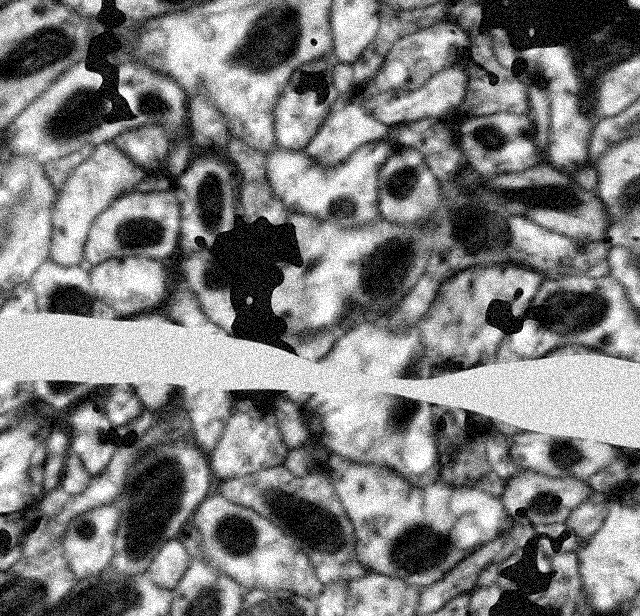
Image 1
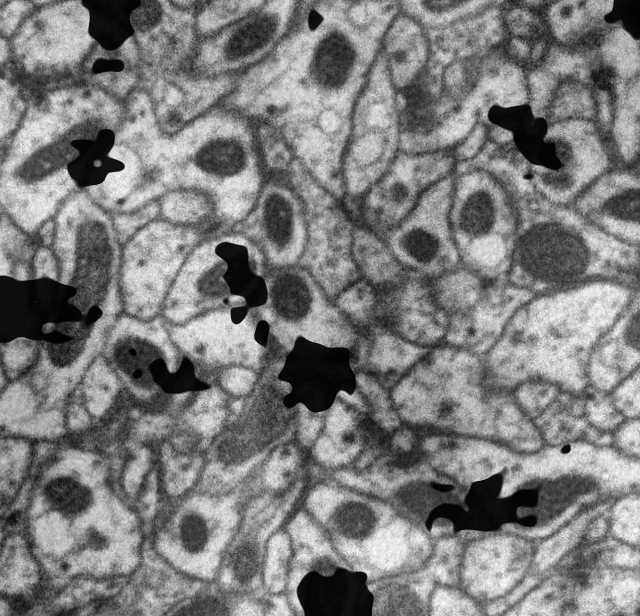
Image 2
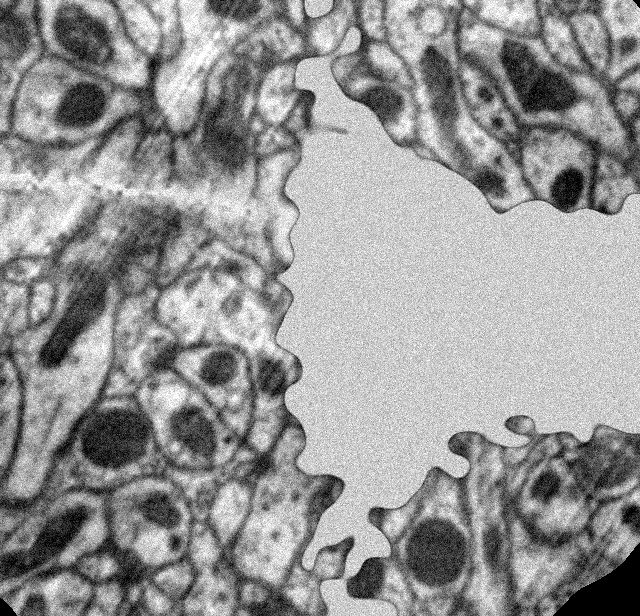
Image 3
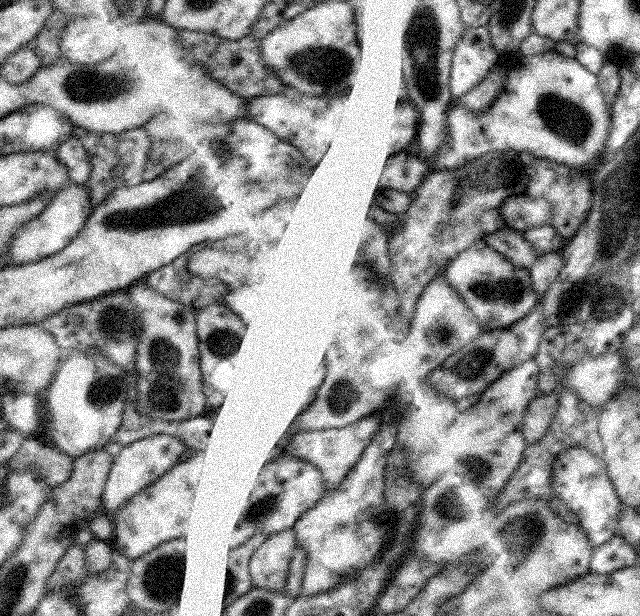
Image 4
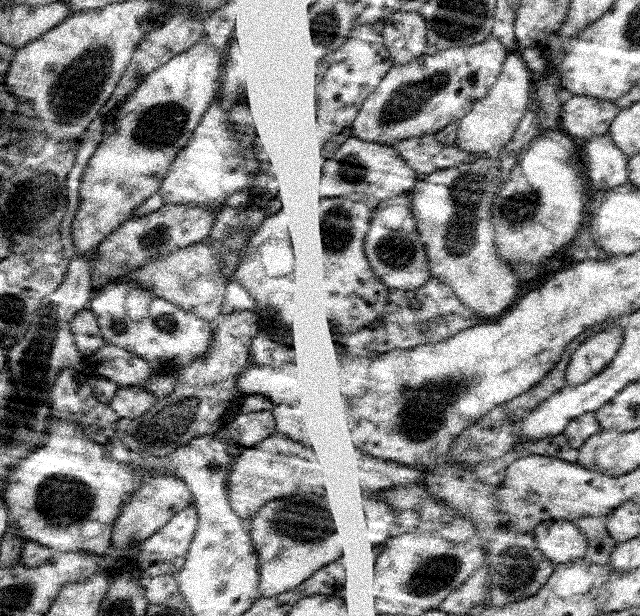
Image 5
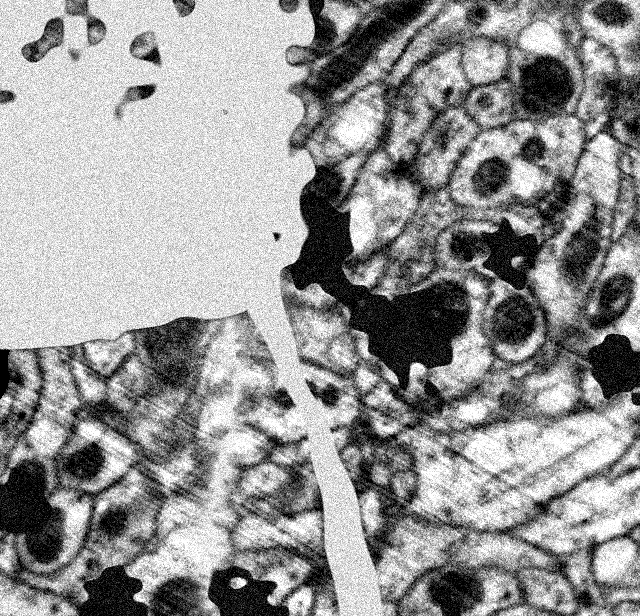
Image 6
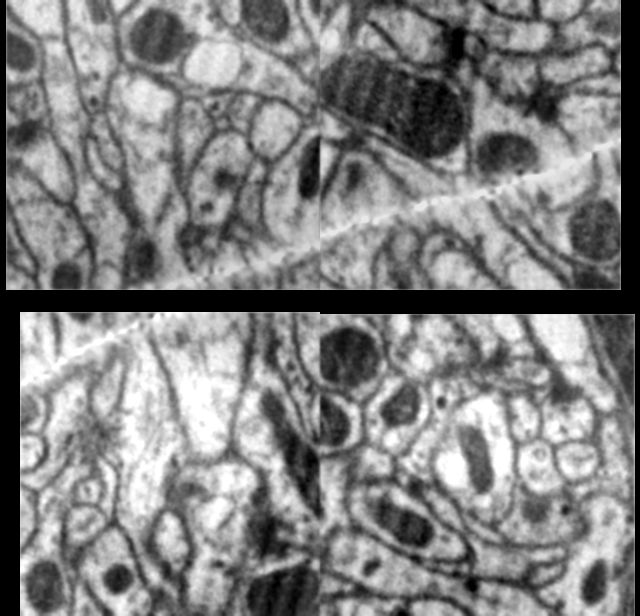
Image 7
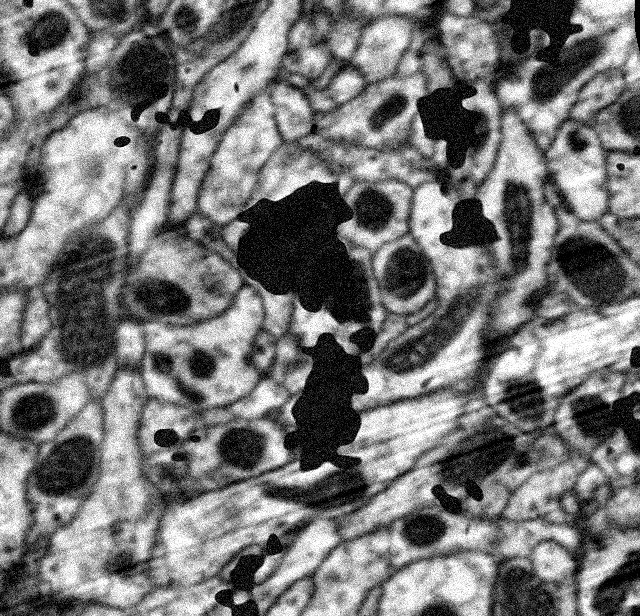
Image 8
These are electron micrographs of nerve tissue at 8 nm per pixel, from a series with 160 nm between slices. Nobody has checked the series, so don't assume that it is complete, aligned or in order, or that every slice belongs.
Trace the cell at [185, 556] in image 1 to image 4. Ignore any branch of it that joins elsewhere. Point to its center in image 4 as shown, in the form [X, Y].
[473, 57]

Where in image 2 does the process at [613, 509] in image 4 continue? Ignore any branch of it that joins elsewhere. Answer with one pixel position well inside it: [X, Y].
[217, 154]

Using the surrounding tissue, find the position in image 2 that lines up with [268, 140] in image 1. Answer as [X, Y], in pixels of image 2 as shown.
[335, 176]

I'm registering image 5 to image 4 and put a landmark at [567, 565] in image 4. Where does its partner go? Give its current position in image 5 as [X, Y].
[44, 51]

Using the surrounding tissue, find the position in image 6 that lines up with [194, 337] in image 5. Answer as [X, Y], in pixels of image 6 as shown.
[335, 407]

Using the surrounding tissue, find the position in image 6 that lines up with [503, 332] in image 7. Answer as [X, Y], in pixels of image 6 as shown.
[376, 170]

